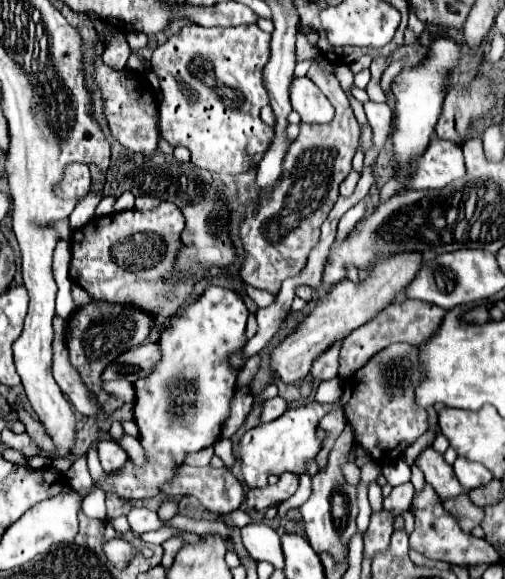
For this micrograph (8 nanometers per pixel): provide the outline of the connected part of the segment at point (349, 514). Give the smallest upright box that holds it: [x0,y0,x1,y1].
[299,429,357,563]

